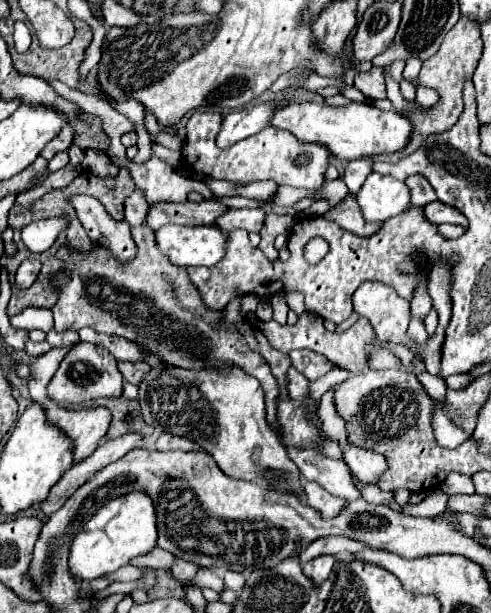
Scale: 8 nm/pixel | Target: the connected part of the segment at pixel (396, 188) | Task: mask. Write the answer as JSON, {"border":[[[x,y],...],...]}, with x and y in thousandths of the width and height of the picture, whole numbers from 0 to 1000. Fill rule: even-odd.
{"border":[[[758,281],[725,316],[737,349],[749,362],[782,362],[819,349],[835,336],[831,303],[802,287]]]}

